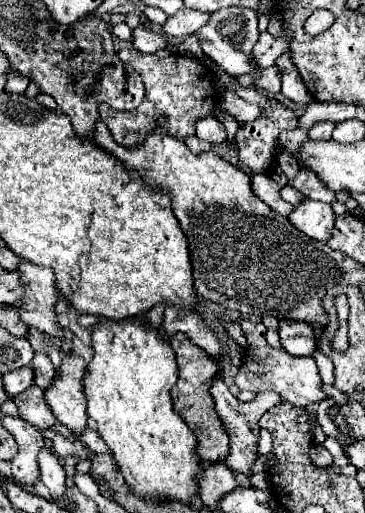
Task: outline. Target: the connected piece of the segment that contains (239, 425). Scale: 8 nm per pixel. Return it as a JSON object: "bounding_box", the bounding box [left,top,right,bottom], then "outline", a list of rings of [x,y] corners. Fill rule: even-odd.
{"bounding_box":[209,378,283,474],"outline":[[[215,378],[211,382],[211,388],[209,388],[213,400],[215,400],[215,412],[219,414],[219,420],[227,432],[227,436],[231,438],[231,452],[225,460],[225,464],[231,468],[231,470],[237,470],[237,472],[243,472],[243,474],[251,474],[251,464],[257,460],[257,434],[259,434],[259,418],[267,412],[270,408],[273,408],[275,404],[283,402],[277,392],[265,392],[265,394],[259,394],[253,402],[249,404],[241,404],[227,388],[227,384],[223,382],[223,378]]]}

